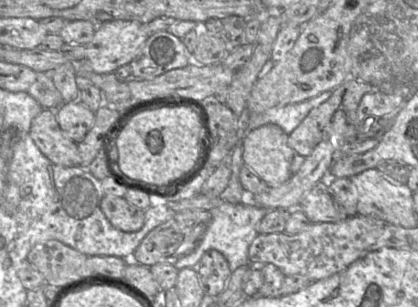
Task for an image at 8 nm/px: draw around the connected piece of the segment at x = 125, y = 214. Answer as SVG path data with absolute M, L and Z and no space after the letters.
M104 195L101 209L109 222L124 232L139 231L145 223L145 210L129 203L125 197Z

